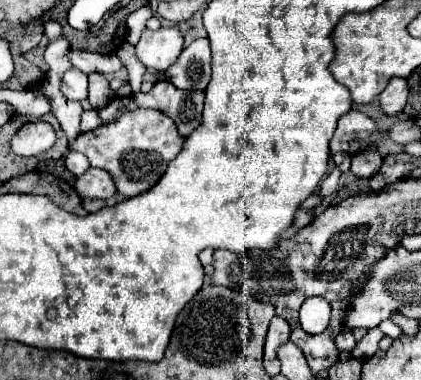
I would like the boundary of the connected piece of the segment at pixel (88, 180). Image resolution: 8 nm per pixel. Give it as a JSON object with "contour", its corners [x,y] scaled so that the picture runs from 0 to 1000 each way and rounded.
{"contour":[[[211,445],[178,476],[178,503],[202,524],[254,524],[278,508],[268,466],[240,445]]]}

